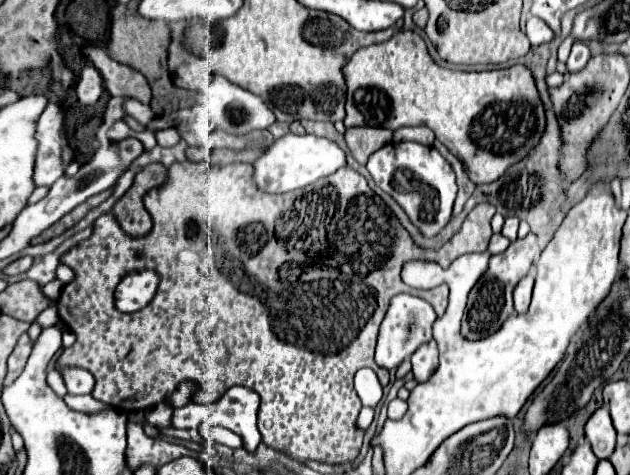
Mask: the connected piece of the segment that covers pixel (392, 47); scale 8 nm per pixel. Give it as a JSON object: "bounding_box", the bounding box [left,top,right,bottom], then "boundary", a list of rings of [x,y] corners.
{"bounding_box":[344,31,546,183],"boundary":[[[398,31],[386,43],[360,49],[352,55],[352,61],[344,67],[348,81],[346,93],[346,127],[416,127],[426,125],[436,133],[436,139],[444,143],[456,157],[464,161],[468,175],[474,183],[492,183],[500,179],[508,167],[520,163],[532,147],[536,147],[546,129],[544,103],[538,95],[532,71],[526,65],[512,65],[500,71],[466,73],[440,67],[428,53],[424,39],[416,31]]]}

